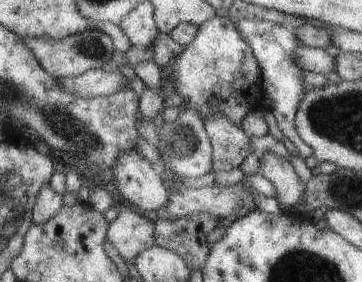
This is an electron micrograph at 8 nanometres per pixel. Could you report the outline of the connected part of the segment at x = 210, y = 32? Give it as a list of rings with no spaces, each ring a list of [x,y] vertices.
[[[210,17],[197,27],[196,35],[184,49],[174,55],[166,66],[158,67],[161,79],[168,75],[186,110],[196,111],[198,119],[206,121],[210,115],[222,115],[232,125],[240,127],[240,121],[248,111],[265,105],[265,92],[261,73],[250,45],[238,33],[234,21],[222,17]]]

